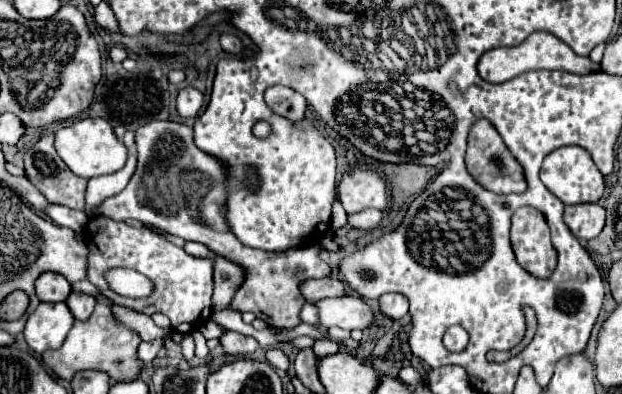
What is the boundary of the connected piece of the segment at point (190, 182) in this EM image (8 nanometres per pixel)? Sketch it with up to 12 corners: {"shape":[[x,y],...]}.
{"shape":[[179,122],[137,128],[135,218],[239,264],[229,308],[295,328],[319,246],[263,252],[225,224],[227,168]]}

